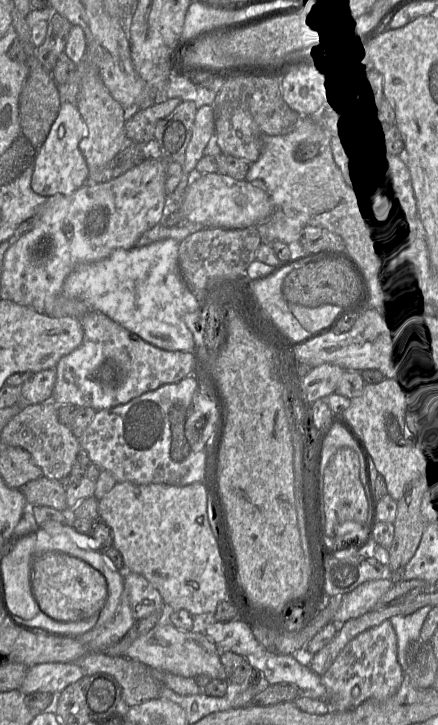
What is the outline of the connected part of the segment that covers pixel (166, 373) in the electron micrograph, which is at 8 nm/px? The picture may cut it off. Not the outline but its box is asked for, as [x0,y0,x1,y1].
[52,311,198,412]

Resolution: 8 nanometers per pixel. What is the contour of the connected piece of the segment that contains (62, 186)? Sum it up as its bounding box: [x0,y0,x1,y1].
[31,102,90,198]

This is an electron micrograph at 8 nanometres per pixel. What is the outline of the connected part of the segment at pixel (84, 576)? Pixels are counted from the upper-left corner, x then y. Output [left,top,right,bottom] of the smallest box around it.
[30,551,107,622]

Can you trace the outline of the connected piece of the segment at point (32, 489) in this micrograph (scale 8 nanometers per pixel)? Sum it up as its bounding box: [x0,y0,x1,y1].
[20,476,69,512]

